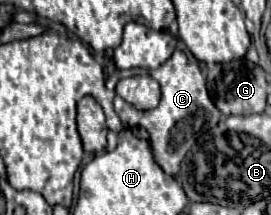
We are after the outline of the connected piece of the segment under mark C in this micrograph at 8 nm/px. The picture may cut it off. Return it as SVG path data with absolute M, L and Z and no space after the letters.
M176 49L172 53L172 57L162 63L156 71L148 71L148 69L130 69L130 71L116 71L108 81L106 87L114 89L116 87L116 79L122 77L130 77L130 75L138 75L138 73L148 73L150 77L154 77L160 83L162 89L162 99L158 103L156 109L150 111L140 111L134 105L126 103L122 97L114 97L114 107L116 113L120 117L120 121L124 123L124 127L144 127L150 133L150 143L152 143L152 151L154 151L154 159L156 163L168 173L168 175L176 175L180 169L180 163L184 159L184 155L190 151L190 147L196 141L196 133L210 129L218 123L220 111L216 109L216 105L210 101L208 89L206 89L206 79L200 71L200 67L196 63L190 63L188 57L184 55L184 51Z

